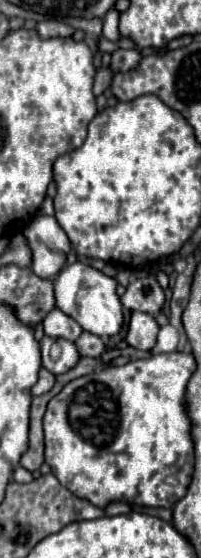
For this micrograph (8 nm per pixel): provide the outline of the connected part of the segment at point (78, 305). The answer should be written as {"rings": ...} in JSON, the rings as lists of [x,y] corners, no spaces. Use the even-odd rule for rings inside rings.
{"rings":[[[76,261],[72,265],[66,265],[60,275],[54,281],[54,295],[56,295],[56,307],[76,319],[84,331],[90,331],[100,337],[116,335],[122,327],[122,303],[116,295],[118,281],[114,277],[104,275],[102,271],[94,269],[92,265],[86,265],[82,261]]]}

